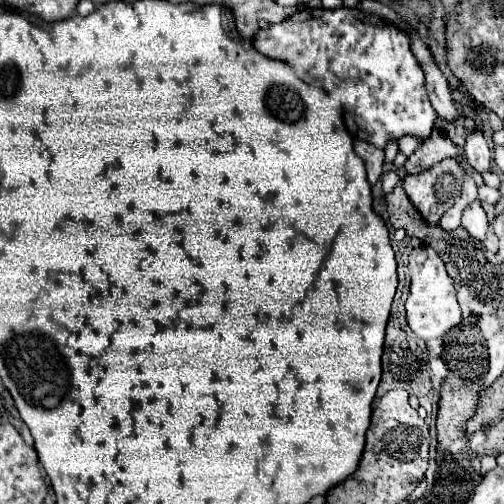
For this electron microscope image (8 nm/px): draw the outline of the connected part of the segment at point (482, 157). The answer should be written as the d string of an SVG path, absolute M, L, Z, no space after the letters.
M475 127L473 133L469 133L465 139L465 155L475 171L483 173L483 171L491 169L491 151L489 151L483 131L479 127Z

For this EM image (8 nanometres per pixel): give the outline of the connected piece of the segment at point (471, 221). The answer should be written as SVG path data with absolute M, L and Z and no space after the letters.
M473 201L465 211L463 211L463 221L461 225L469 231L469 235L477 241L485 241L487 239L487 231L489 231L489 221L487 221L487 213L483 211L479 201Z

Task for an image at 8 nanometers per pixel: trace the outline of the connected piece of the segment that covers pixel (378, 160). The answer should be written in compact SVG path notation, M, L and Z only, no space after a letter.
M355 141L355 151L365 161L367 181L375 183L381 177L381 173L383 173L385 151L381 147L373 147L371 143L365 143L365 141Z

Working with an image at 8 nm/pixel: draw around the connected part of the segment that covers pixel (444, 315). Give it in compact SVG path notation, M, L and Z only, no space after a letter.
M431 247L413 249L409 255L409 271L411 271L411 289L405 303L405 313L411 331L421 339L431 339L431 337L441 337L449 329L459 325L463 317L455 297L453 281L449 279L439 255Z

